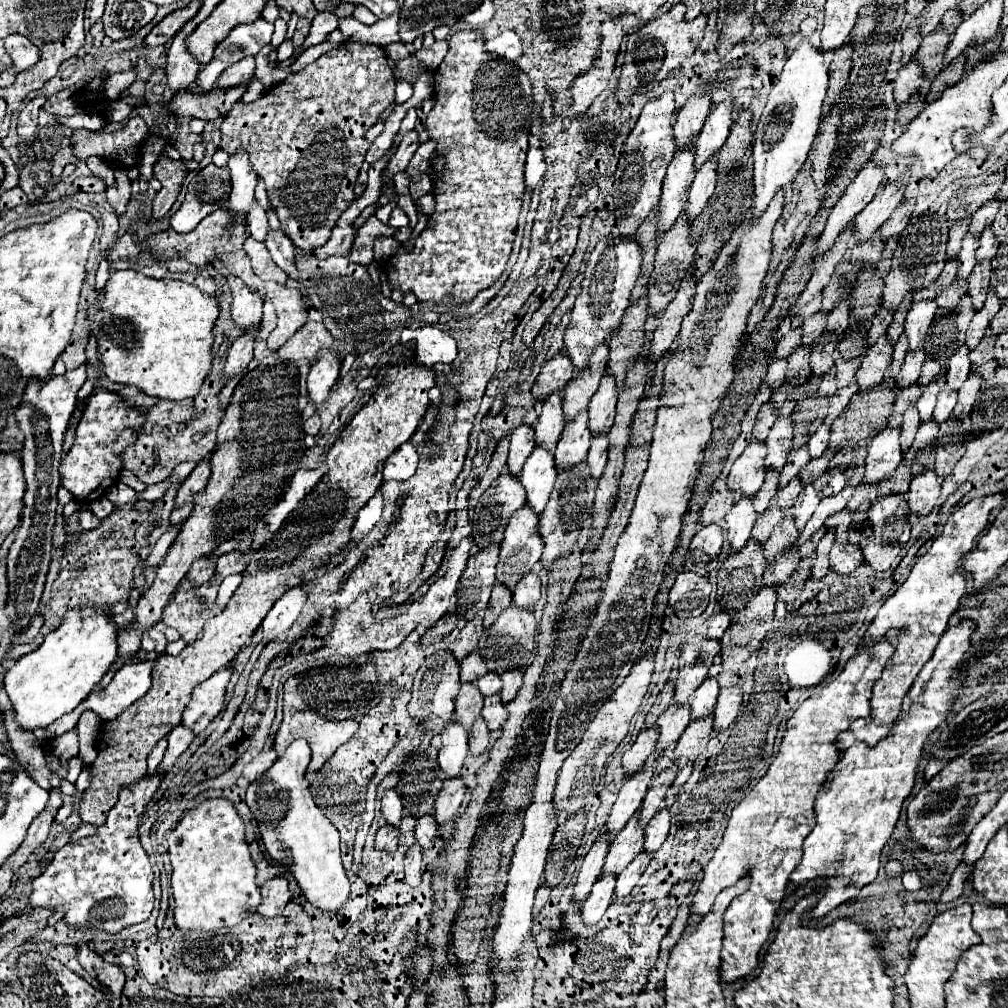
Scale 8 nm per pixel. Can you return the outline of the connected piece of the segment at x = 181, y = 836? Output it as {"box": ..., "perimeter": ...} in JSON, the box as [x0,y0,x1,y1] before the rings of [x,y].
{"box":[169,798,261,930],"perimeter":[[[213,798],[193,806],[177,828],[169,834],[169,856],[171,856],[171,888],[175,898],[175,924],[181,930],[217,930],[223,926],[235,926],[253,914],[261,902],[259,886],[255,884],[255,862],[245,842],[245,824],[237,814],[235,806],[227,798]]]}

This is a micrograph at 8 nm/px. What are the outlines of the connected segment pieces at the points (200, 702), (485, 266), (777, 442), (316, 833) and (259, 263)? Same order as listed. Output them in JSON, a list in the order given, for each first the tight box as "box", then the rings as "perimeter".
[{"box":[183,668,233,734],"perimeter":[[[223,668],[193,690],[191,702],[187,704],[187,708],[183,712],[183,726],[187,726],[195,734],[199,734],[211,724],[211,720],[223,708],[225,690],[231,680],[231,674],[233,674],[231,668]]]},{"box":[387,30,533,302],"perimeter":[[[461,30],[455,32],[449,38],[449,52],[445,56],[445,60],[441,62],[441,66],[435,72],[435,106],[427,116],[425,128],[429,130],[431,138],[437,142],[437,154],[445,152],[445,160],[447,160],[447,168],[443,174],[437,176],[437,180],[433,182],[433,198],[437,202],[433,216],[429,218],[427,228],[419,234],[413,252],[407,252],[403,246],[397,250],[397,254],[393,258],[387,260],[387,278],[391,282],[391,286],[399,286],[405,292],[413,290],[417,300],[435,300],[435,302],[443,302],[445,298],[455,298],[459,302],[469,302],[479,290],[489,288],[493,282],[497,282],[497,278],[501,276],[509,254],[511,254],[511,246],[513,246],[513,236],[515,236],[515,228],[517,228],[517,218],[519,218],[519,210],[521,210],[521,202],[523,202],[523,194],[525,194],[525,178],[523,178],[523,166],[525,166],[525,152],[527,152],[527,136],[529,136],[529,128],[531,128],[531,106],[533,106],[533,98],[531,98],[531,82],[525,76],[523,70],[519,70],[515,64],[507,64],[503,58],[489,54],[485,50],[485,38],[479,30]]]},{"box":[765,418,793,470],"perimeter":[[[777,418],[773,424],[765,444],[769,448],[765,464],[769,470],[781,470],[787,462],[787,454],[791,452],[791,440],[793,440],[793,422],[791,418]]]},{"box":[247,740,349,912],"perimeter":[[[295,740],[289,744],[285,754],[281,754],[263,776],[249,784],[247,806],[259,822],[269,856],[293,872],[313,906],[335,912],[349,898],[349,880],[341,864],[339,832],[315,804],[309,782],[305,780],[309,762],[311,748],[307,740]]]},{"box":[243,236,287,284],"perimeter":[[[251,236],[247,238],[243,250],[247,252],[247,256],[251,258],[251,264],[253,264],[253,272],[261,278],[261,280],[277,280],[279,284],[285,284],[287,282],[287,274],[273,262],[269,250],[265,248],[263,242],[257,242],[253,240]]]}]

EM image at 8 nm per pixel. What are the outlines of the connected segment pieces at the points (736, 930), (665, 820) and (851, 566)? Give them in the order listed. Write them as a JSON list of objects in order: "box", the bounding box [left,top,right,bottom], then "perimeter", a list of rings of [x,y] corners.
[{"box":[689,642,893,984],"perimeter":[[[877,642],[877,646],[871,646],[869,650],[859,650],[831,684],[821,686],[817,694],[807,698],[789,720],[779,754],[767,774],[733,808],[723,842],[707,864],[703,882],[691,902],[691,914],[697,914],[699,920],[689,918],[689,926],[695,928],[725,886],[733,886],[743,876],[753,878],[751,888],[737,896],[731,902],[729,912],[725,912],[721,982],[731,984],[757,968],[759,950],[771,932],[773,918],[787,892],[789,874],[803,858],[803,840],[813,826],[815,796],[839,762],[839,752],[833,746],[835,738],[839,732],[847,730],[853,720],[869,716],[871,688],[891,654],[893,646],[889,646],[889,642]]]},{"box":[643,810,671,854],"perimeter":[[[661,810],[647,824],[647,828],[645,828],[645,846],[643,846],[643,850],[647,854],[655,854],[659,850],[659,846],[665,842],[667,834],[669,834],[669,820],[671,820],[671,814],[667,810]]]},{"box":[829,542,863,574],"perimeter":[[[839,542],[833,544],[829,558],[831,558],[831,568],[839,574],[849,574],[863,562],[863,554],[859,546],[839,544]]]}]

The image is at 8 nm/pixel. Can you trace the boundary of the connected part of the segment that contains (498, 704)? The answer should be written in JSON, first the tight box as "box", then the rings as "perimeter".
{"box":[483,694,509,730],"perimeter":[[[493,694],[493,696],[487,696],[485,698],[485,706],[483,706],[483,718],[489,726],[489,730],[499,730],[501,724],[507,720],[509,712],[505,708],[505,704],[501,702],[501,696],[499,694]]]}

